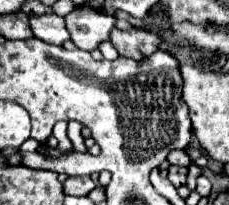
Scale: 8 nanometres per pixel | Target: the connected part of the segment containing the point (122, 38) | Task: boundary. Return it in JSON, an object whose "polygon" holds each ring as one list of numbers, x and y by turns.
{"polygon":[[113,28,109,42,117,48,119,56,145,60,157,50,157,44,161,42,161,38,155,36,153,32,145,32,139,28,129,28,129,30]]}

